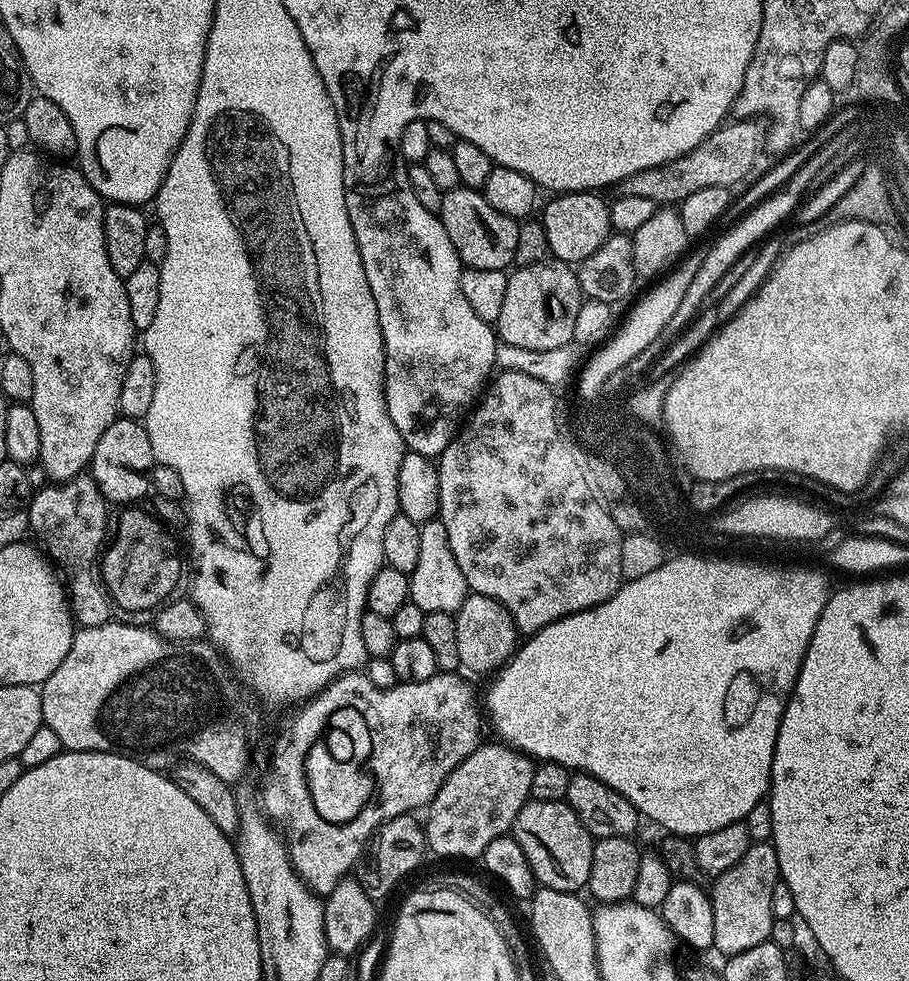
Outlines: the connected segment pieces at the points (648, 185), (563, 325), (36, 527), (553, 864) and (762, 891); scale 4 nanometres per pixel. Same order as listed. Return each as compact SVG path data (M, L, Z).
M725 123L712 132L694 150L682 154L682 158L674 158L662 166L650 166L650 170L638 170L638 174L630 174L630 178L620 181L619 195L626 198L650 198L657 206L678 206L690 194L698 190L706 190L706 186L722 186L732 188L739 180L749 179L748 171L756 164L756 155L762 152L762 132L755 128L755 123Z
M549 258L531 264L525 268L517 267L506 282L506 298L502 302L502 314L498 314L494 325L499 339L510 346L522 346L522 350L554 350L558 346L572 344L574 321L578 319L578 310L582 303L580 277L571 264L563 264L555 258Z
M84 474L48 487L52 488L44 488L41 492L39 489L28 502L26 511L31 535L36 535L35 543L43 549L48 560L64 576L68 575L66 593L73 621L80 628L102 626L113 619L114 613L104 591L104 581L100 578L102 549L110 528L109 505L101 499L91 479Z
M529 799L522 810L518 810L518 818L512 823L510 834L518 846L522 846L522 854L526 854L526 862L530 862L537 885L575 893L587 885L594 837L564 800L542 802Z
M754 842L724 872L715 877L710 887L712 909L714 910L714 942L712 948L727 958L734 954L742 954L742 950L750 950L750 946L758 946L771 934L773 920L770 898L773 897L774 886L780 882L778 854L771 842Z

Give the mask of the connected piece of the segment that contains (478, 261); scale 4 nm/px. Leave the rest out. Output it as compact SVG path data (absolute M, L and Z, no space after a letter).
M459 187L444 193L438 219L446 230L454 250L464 268L505 271L514 261L514 250L518 250L520 224L506 214L498 214L490 202L486 202L483 191Z

